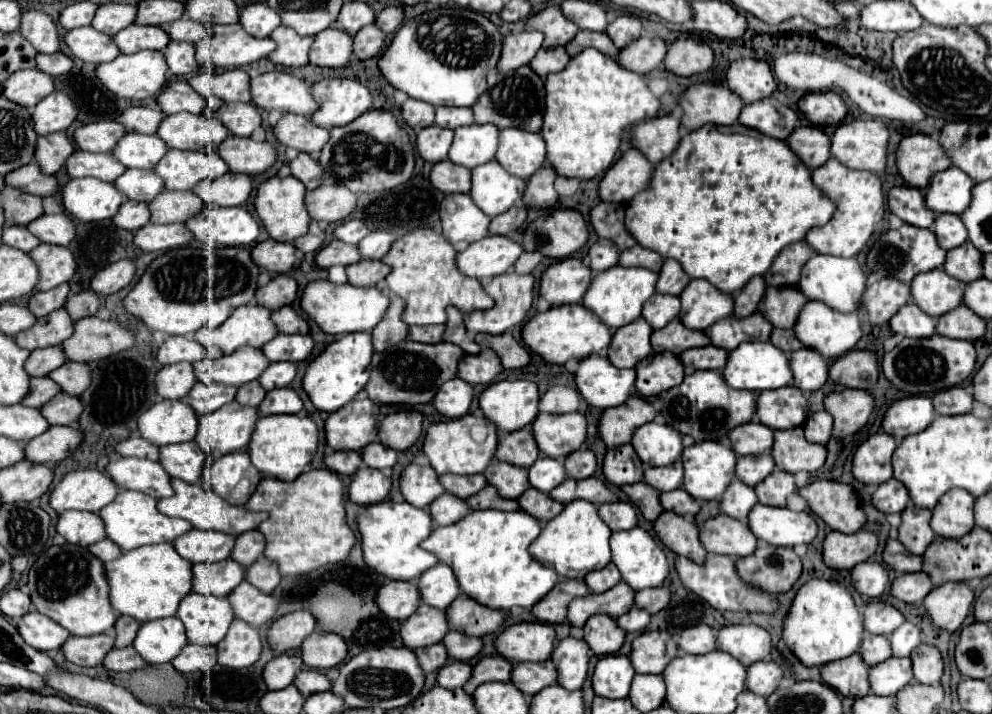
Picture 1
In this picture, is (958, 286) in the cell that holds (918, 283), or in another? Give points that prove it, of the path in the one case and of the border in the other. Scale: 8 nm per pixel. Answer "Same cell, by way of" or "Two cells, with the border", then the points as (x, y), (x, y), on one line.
Same cell, by way of (929, 293)

